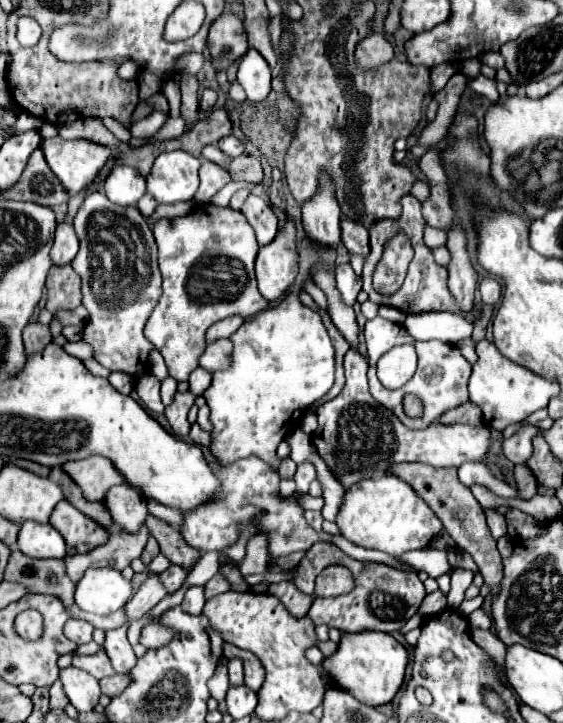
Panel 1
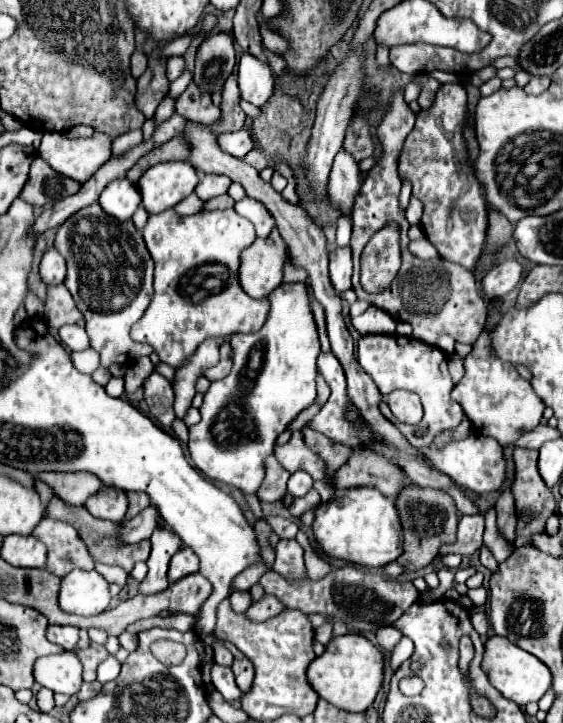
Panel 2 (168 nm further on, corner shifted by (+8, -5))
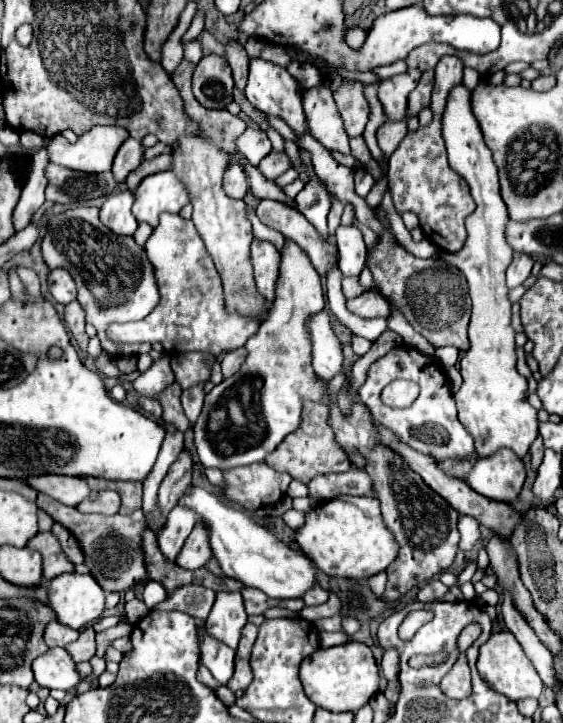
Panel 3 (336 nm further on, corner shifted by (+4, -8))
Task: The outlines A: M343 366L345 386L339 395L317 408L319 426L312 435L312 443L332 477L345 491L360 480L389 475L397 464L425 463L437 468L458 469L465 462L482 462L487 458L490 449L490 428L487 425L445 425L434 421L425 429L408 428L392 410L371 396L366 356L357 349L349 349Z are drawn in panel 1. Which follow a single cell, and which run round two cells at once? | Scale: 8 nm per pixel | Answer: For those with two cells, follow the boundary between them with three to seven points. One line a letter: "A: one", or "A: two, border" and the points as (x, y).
A: one

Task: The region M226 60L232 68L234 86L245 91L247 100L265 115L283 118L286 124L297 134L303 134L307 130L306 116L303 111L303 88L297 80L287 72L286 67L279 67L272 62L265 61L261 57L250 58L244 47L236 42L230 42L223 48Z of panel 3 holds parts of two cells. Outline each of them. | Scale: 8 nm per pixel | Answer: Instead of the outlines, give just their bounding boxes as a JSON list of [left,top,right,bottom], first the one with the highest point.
[[223,42,250,91],[244,57,306,134]]

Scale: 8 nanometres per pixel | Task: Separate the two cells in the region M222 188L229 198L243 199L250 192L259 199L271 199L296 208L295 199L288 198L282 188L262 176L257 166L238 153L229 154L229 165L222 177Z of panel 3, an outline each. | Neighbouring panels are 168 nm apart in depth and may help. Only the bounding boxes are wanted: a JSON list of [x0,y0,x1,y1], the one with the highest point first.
[[229,153,297,208],[222,164,248,199]]

